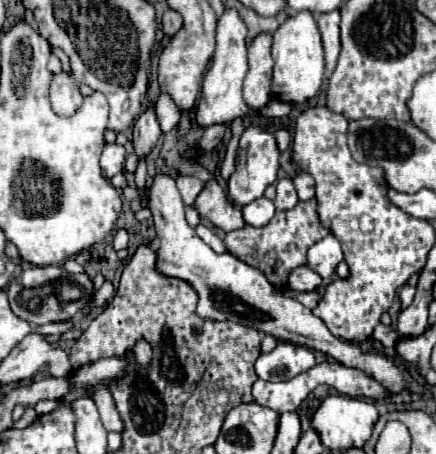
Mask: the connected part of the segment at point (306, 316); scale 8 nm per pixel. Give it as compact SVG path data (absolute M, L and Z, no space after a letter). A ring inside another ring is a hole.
M155 174L153 182L149 186L149 208L153 212L153 222L157 236L161 240L157 248L157 268L165 276L175 276L181 280L187 280L195 292L199 294L197 304L197 316L209 318L209 320L231 320L241 322L245 326L253 326L259 332L271 334L279 340L303 344L307 348L319 350L327 356L333 356L339 364L347 368L357 368L365 372L367 376L375 378L389 394L399 394L407 388L407 382L403 378L403 370L395 366L389 358L379 354L367 354L359 350L357 346L349 342L341 342L335 338L327 326L311 314L309 308L297 304L295 300L281 298L273 292L273 286L269 280L253 266L241 262L239 258L231 254L215 254L197 234L195 230L185 222L185 204L181 200L181 194L175 186L175 180L167 174Z

